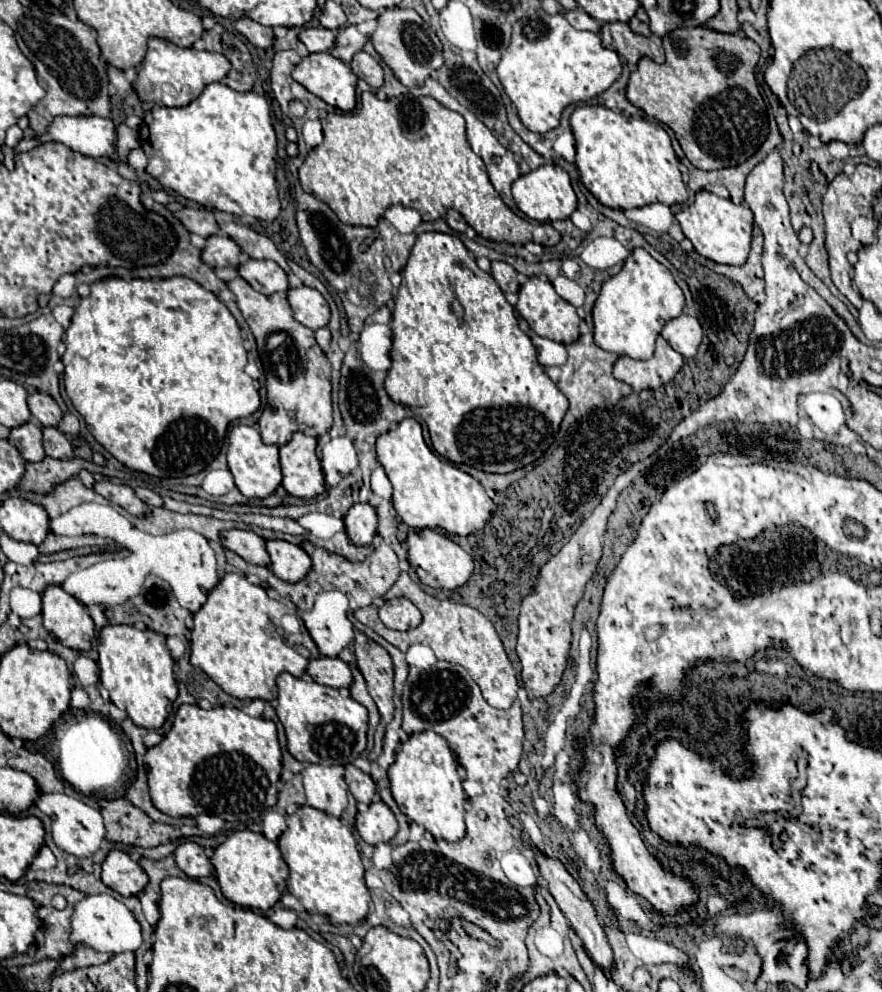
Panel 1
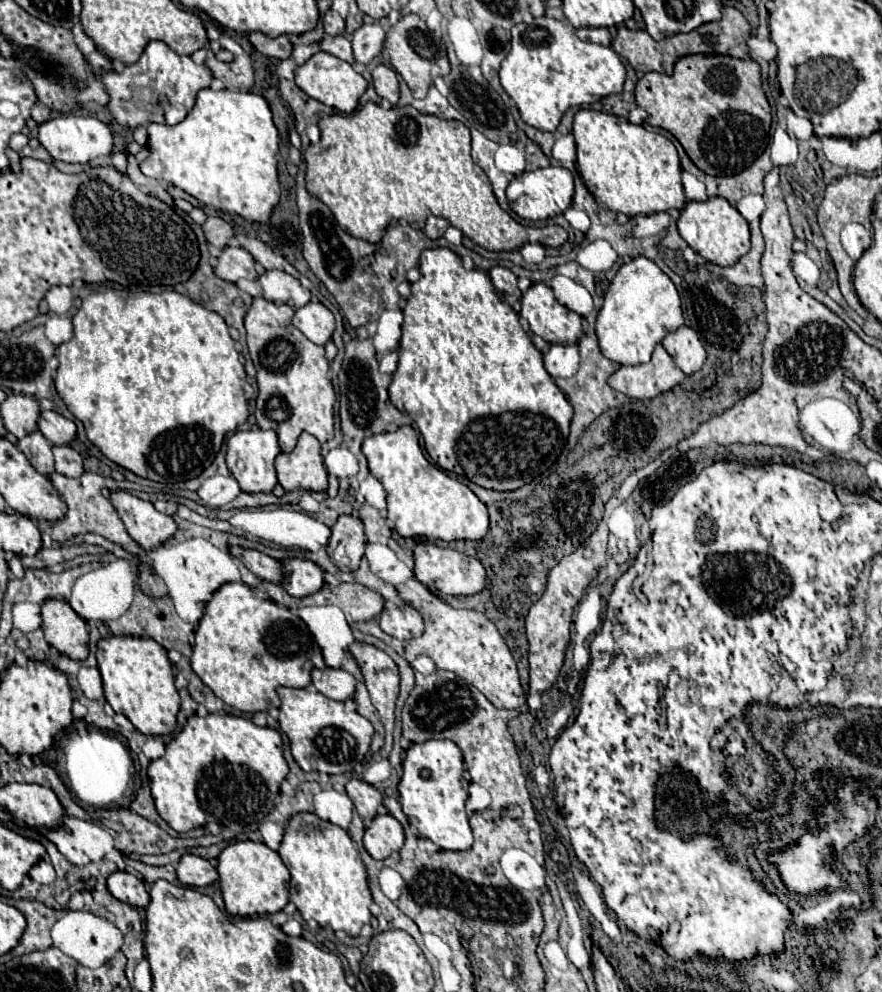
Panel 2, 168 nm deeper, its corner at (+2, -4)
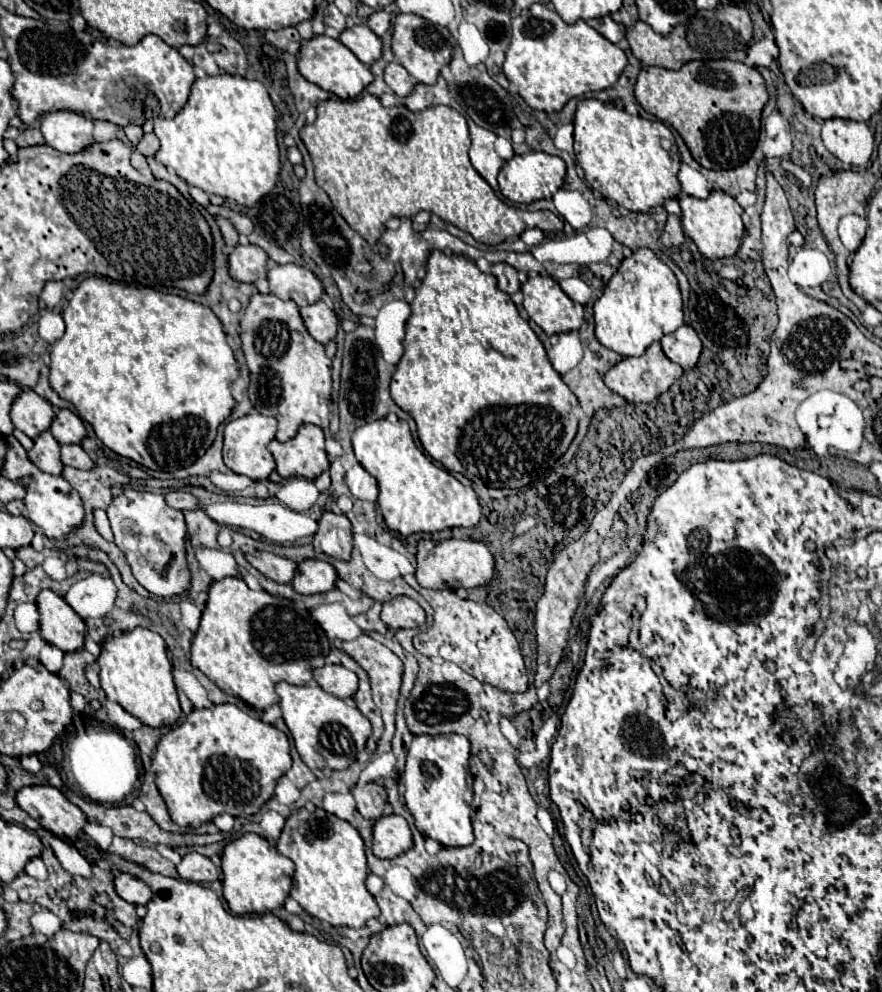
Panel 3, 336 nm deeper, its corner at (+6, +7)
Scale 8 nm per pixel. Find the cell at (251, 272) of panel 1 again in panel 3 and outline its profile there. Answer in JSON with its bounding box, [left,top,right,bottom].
[268,264,324,306]

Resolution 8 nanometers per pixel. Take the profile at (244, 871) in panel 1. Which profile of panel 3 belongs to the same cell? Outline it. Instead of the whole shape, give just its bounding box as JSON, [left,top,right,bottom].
[222,834,294,914]

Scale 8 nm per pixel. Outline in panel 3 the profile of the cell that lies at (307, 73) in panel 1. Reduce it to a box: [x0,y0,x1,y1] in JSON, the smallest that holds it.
[298,36,372,100]

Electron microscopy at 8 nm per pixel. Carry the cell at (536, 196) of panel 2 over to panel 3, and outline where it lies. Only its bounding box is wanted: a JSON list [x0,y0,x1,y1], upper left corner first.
[498,152,566,204]

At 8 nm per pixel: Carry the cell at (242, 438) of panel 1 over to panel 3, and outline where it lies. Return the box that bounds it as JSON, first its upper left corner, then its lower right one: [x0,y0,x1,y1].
[224,412,276,480]

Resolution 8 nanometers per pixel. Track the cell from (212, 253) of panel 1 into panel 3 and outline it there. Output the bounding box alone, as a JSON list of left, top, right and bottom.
[228,244,266,282]

